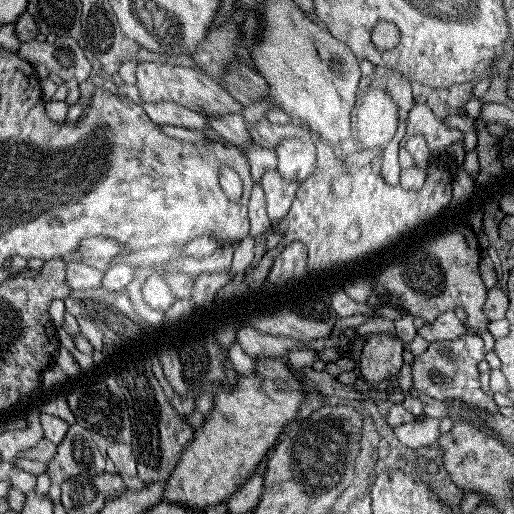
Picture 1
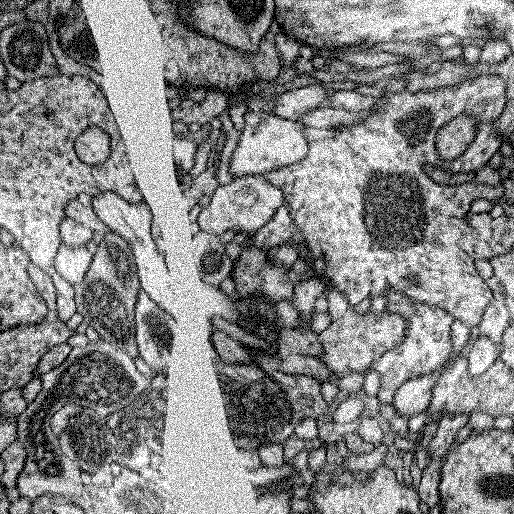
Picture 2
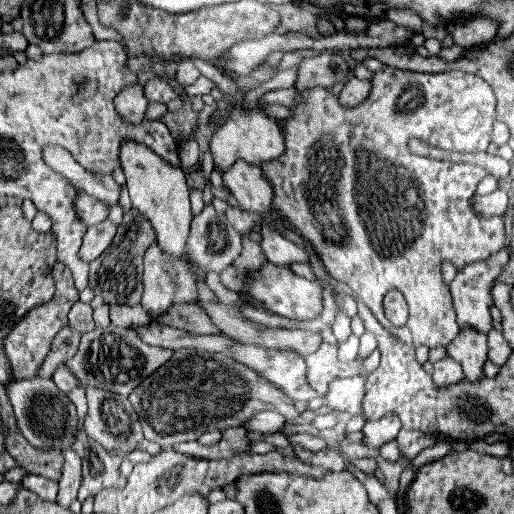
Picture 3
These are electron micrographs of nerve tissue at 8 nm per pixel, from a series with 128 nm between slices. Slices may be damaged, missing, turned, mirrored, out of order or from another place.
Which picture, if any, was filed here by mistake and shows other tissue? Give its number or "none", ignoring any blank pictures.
none

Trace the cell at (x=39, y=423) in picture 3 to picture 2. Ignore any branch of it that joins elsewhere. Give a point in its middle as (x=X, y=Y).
(x=11, y=403)

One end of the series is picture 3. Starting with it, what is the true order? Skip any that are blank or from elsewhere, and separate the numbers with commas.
3, 2, 1

